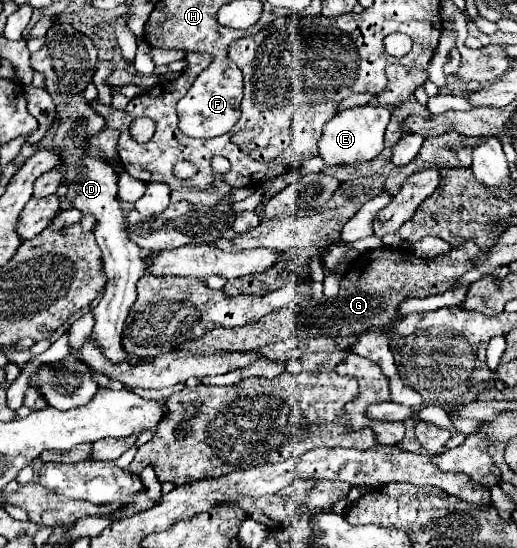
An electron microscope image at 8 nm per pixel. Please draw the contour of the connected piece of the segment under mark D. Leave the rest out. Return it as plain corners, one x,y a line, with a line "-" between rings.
56,21
46,33
44,47
38,53
30,55
30,65
34,71
46,77
46,91
52,95
58,117
62,121
54,137
54,149
64,157
62,171
64,171
64,179
68,185
66,199
70,201
72,207
80,209
84,215
96,217
94,237
96,237
98,247
102,249
102,261
104,261
104,273
108,277
108,285
102,293
102,299
98,299
98,303
92,309
92,315
94,315
92,341
102,349
102,355
108,361
120,363
120,359
124,359
126,355
122,347
124,321
130,313
132,303
136,301
136,283
146,273
146,269
144,269
142,253
138,245
132,243
124,231
126,223
124,223
124,215
122,215
122,209
116,197
116,191
118,191
116,171
104,159
88,157
84,149
86,139
104,129
104,119
96,115
92,107
86,103
86,99
82,97
82,91
92,81
92,75
96,71
98,51
86,35
82,35
80,31
76,31
74,27
66,23

